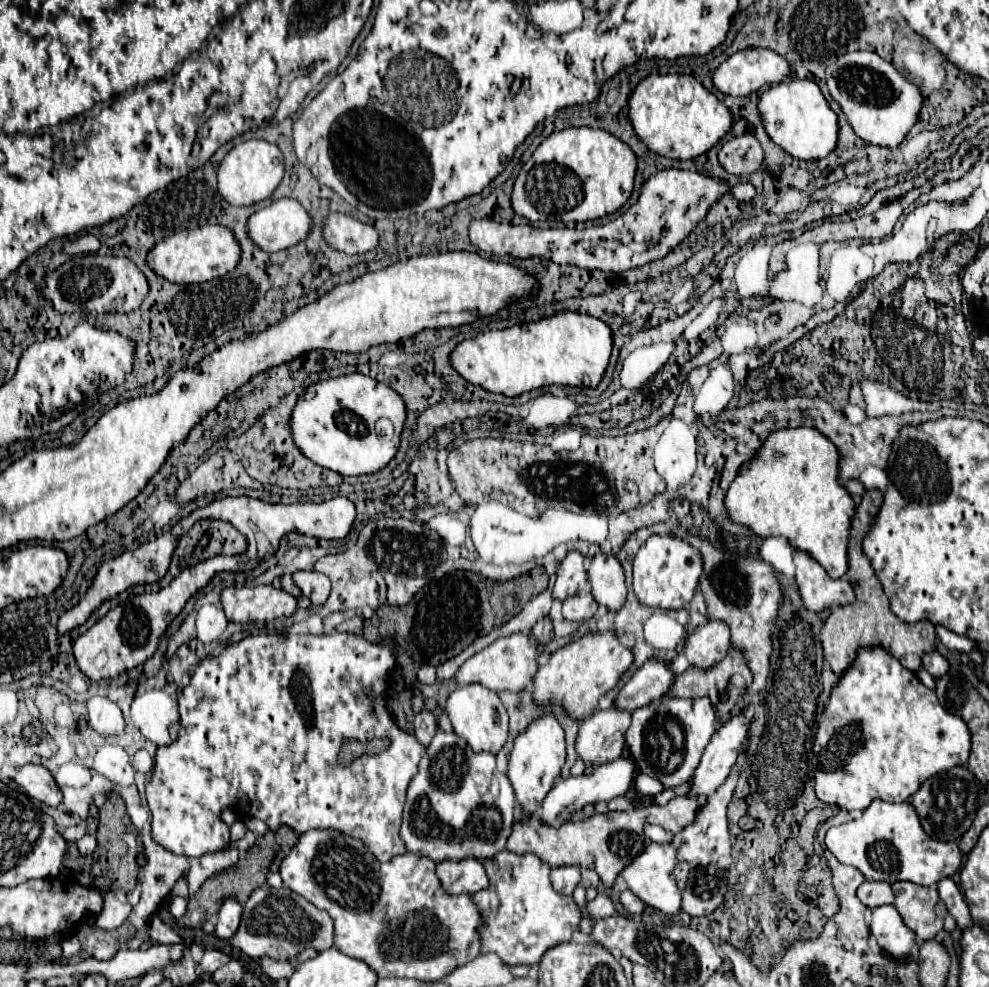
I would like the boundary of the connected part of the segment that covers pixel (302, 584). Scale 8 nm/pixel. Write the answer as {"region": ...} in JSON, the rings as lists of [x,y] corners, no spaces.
{"region":[[[308,570],[308,572],[296,572],[292,574],[294,584],[302,590],[304,596],[308,596],[312,600],[314,608],[320,608],[328,596],[330,596],[330,580],[316,572],[316,570]]]}

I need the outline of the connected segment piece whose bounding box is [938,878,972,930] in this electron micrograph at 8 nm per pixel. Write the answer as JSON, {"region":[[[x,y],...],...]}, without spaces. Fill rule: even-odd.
{"region":[[[942,878],[938,882],[938,892],[940,892],[940,898],[944,900],[948,912],[954,916],[956,924],[960,930],[966,930],[972,926],[972,918],[970,918],[970,912],[968,912],[968,906],[958,890],[958,886],[954,884],[952,878]]]}

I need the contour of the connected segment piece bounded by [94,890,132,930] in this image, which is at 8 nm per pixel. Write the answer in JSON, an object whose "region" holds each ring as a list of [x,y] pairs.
{"region":[[[104,892],[104,910],[100,912],[100,916],[96,916],[96,926],[104,928],[104,930],[116,930],[130,914],[132,906],[124,900],[118,898],[116,892]]]}

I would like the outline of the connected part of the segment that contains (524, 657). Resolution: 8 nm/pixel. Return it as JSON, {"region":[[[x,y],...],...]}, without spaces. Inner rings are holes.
{"region":[[[510,634],[502,640],[496,640],[494,644],[486,646],[484,650],[476,652],[474,656],[470,656],[454,674],[454,682],[456,684],[484,684],[486,688],[494,690],[494,692],[520,692],[524,690],[524,686],[528,682],[532,682],[536,668],[536,658],[538,658],[538,644],[534,644],[534,640],[530,640],[530,636],[522,636],[522,634]]]}

